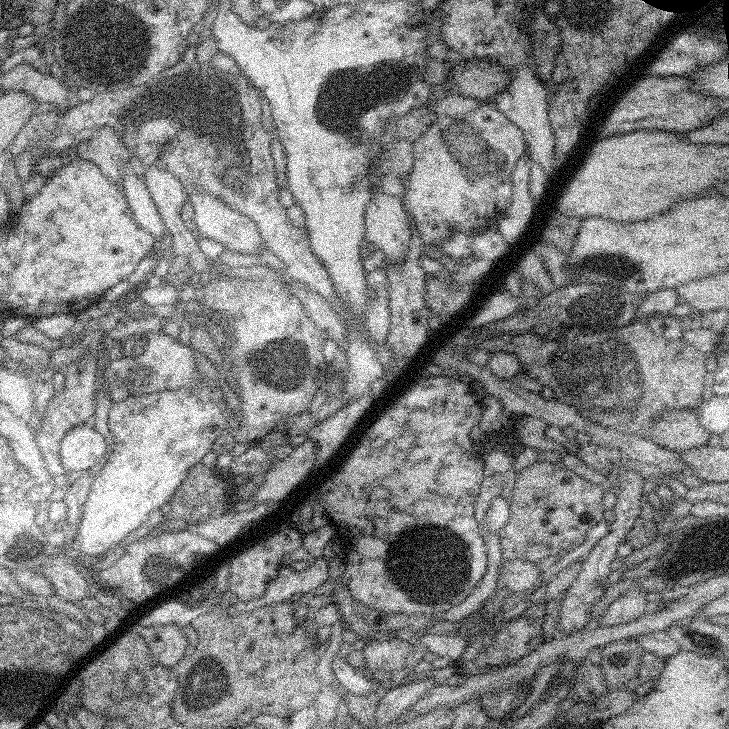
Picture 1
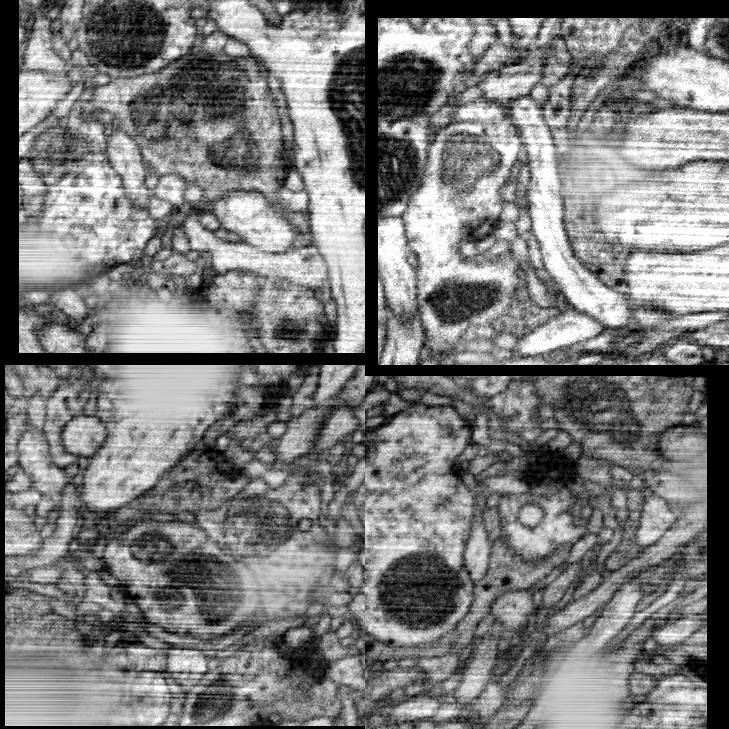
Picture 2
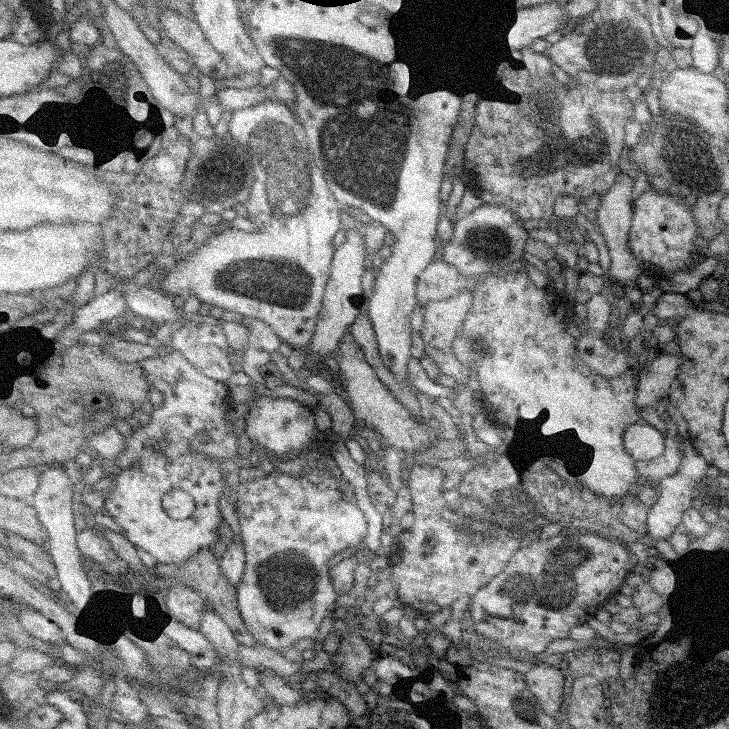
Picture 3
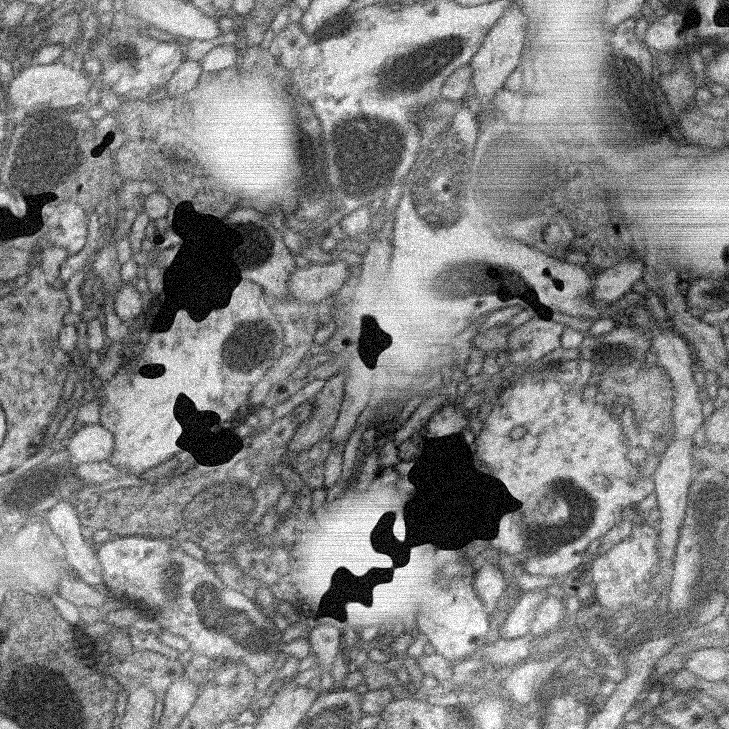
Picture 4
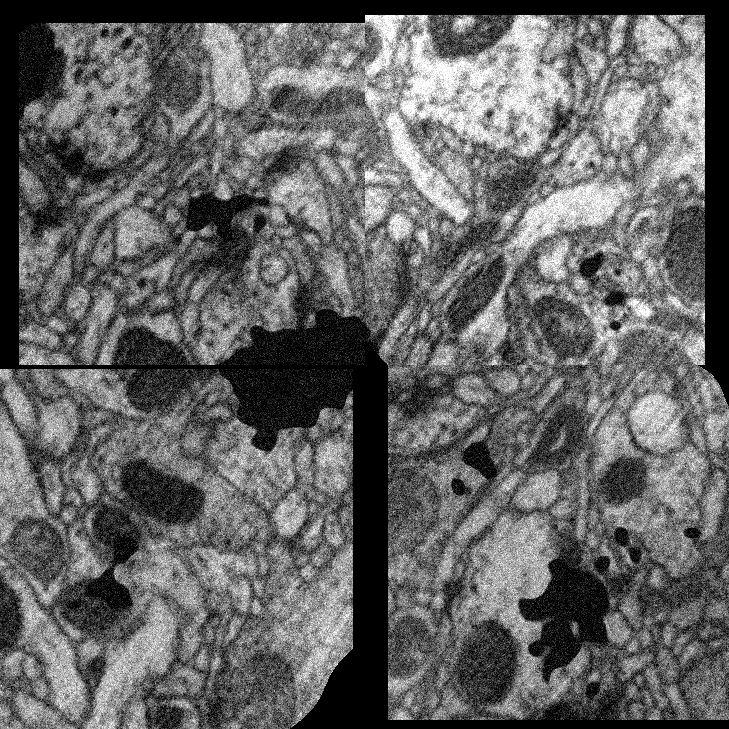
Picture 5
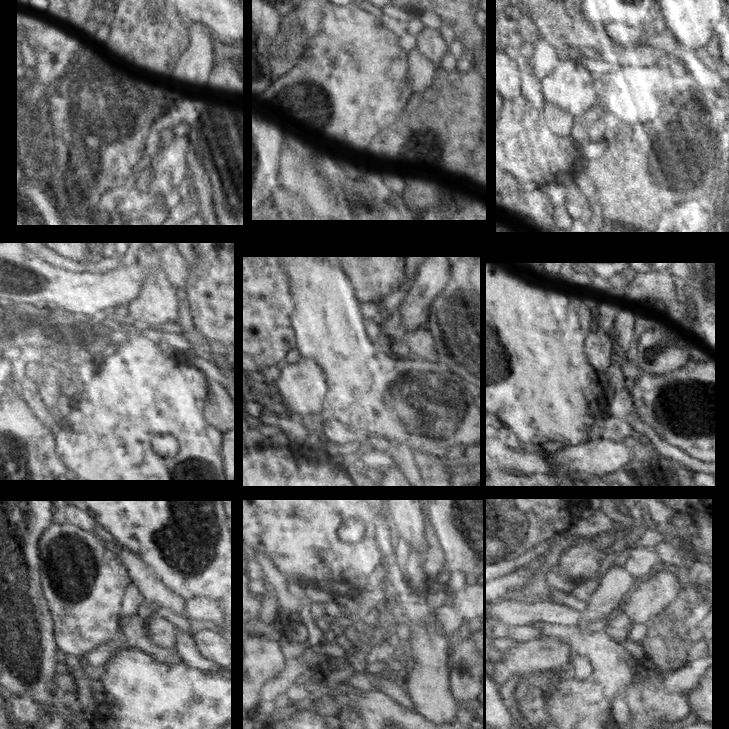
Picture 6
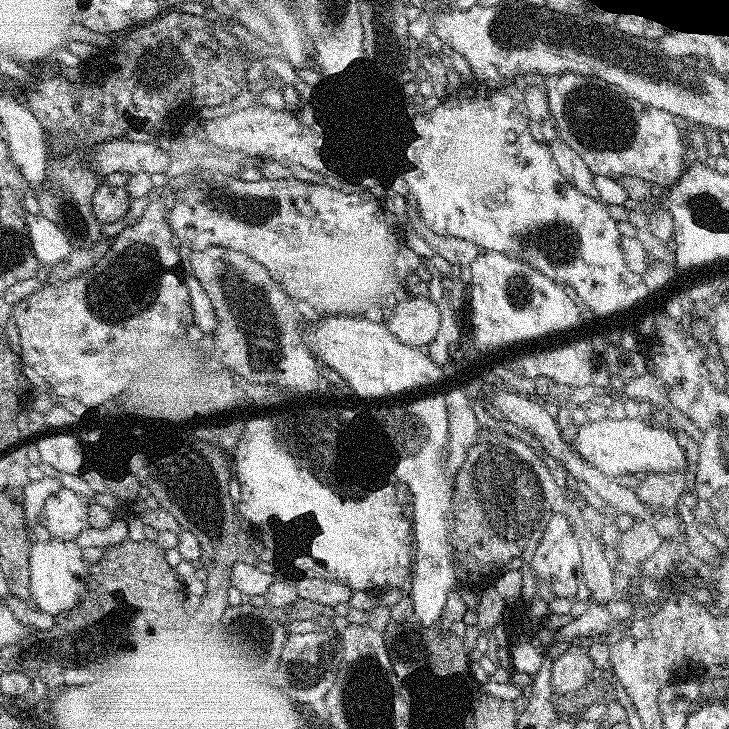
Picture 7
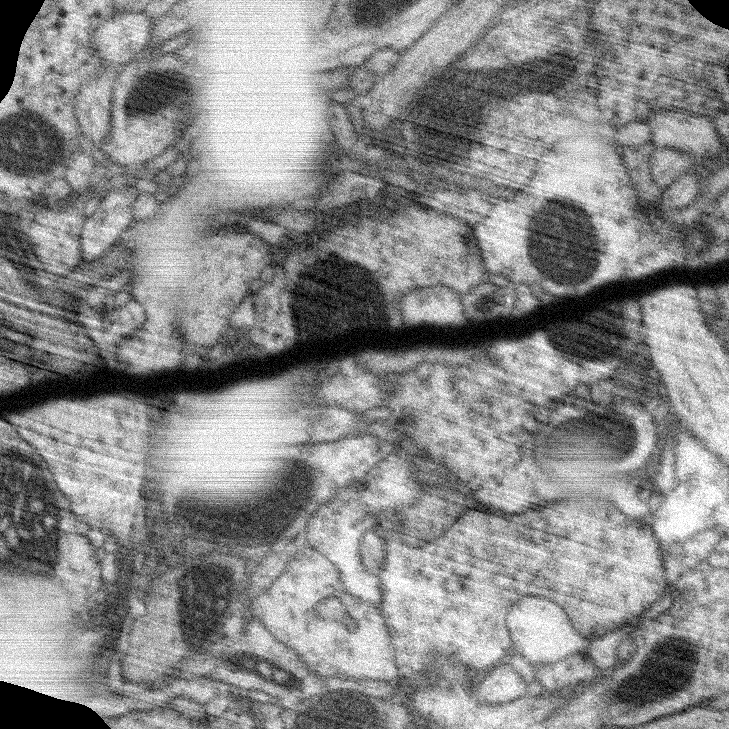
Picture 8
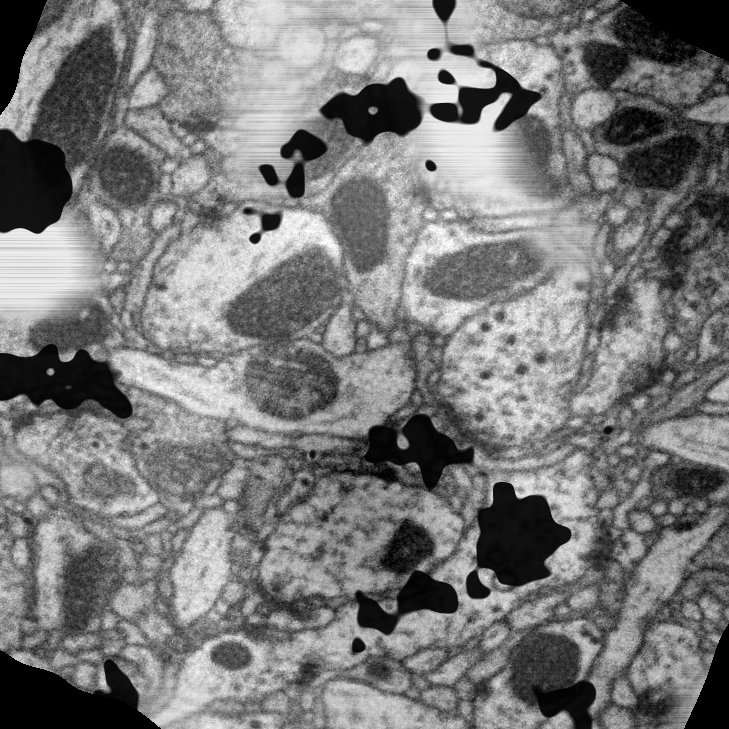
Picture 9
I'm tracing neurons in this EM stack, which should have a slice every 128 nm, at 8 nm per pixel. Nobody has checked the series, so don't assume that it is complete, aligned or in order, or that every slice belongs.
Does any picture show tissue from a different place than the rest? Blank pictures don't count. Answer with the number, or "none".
8

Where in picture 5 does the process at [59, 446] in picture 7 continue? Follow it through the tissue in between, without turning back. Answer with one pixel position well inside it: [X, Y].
[287, 517]

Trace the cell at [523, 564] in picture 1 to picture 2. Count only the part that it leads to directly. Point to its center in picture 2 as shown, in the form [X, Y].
[515, 609]

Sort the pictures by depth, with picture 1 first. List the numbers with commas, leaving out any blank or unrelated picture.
1, 2, 3, 4, 5, 6, 7, 9

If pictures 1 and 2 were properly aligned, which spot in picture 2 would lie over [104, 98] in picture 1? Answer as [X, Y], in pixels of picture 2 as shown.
[118, 82]

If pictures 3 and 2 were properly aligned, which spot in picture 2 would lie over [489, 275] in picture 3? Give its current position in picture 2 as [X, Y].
[257, 263]

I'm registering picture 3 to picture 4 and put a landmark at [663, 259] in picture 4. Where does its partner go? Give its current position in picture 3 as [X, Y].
[65, 259]

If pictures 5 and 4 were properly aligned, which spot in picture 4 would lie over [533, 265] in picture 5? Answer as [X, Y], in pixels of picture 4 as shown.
[656, 276]

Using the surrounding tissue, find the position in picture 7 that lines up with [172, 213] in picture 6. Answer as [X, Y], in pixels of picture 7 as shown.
[275, 148]

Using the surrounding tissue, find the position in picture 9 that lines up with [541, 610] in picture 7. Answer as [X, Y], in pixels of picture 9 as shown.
[69, 460]

